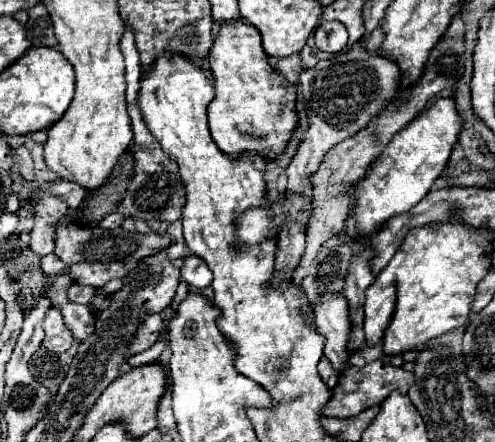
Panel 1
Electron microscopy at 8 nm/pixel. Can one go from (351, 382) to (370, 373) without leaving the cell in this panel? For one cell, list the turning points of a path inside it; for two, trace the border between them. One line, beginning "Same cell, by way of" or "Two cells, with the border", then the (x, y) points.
Same cell, by way of (358, 375)

